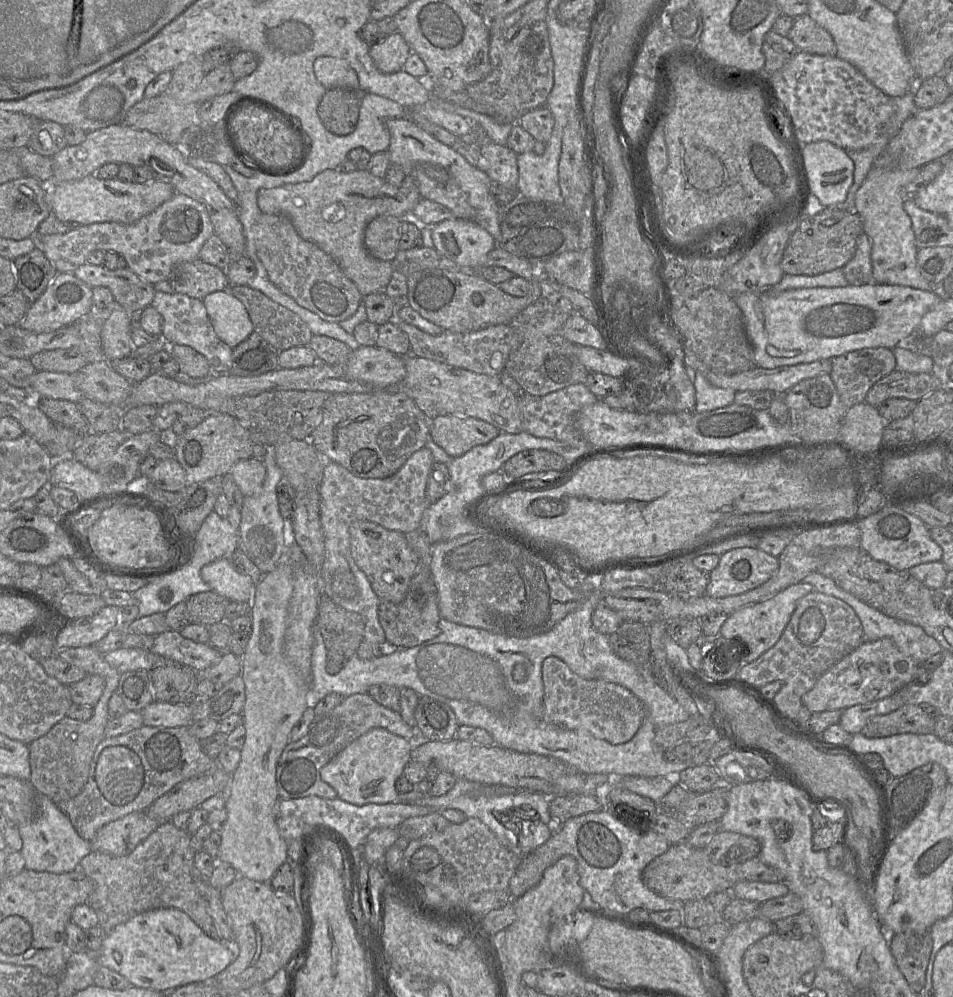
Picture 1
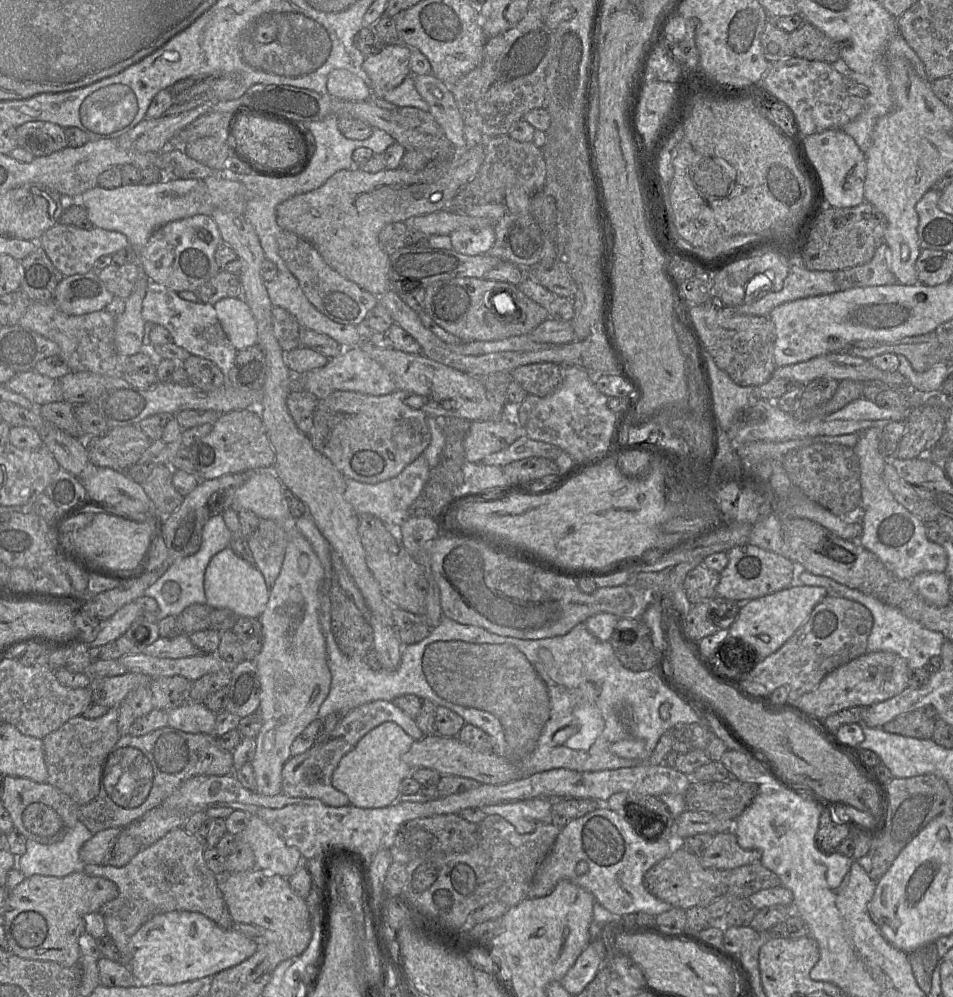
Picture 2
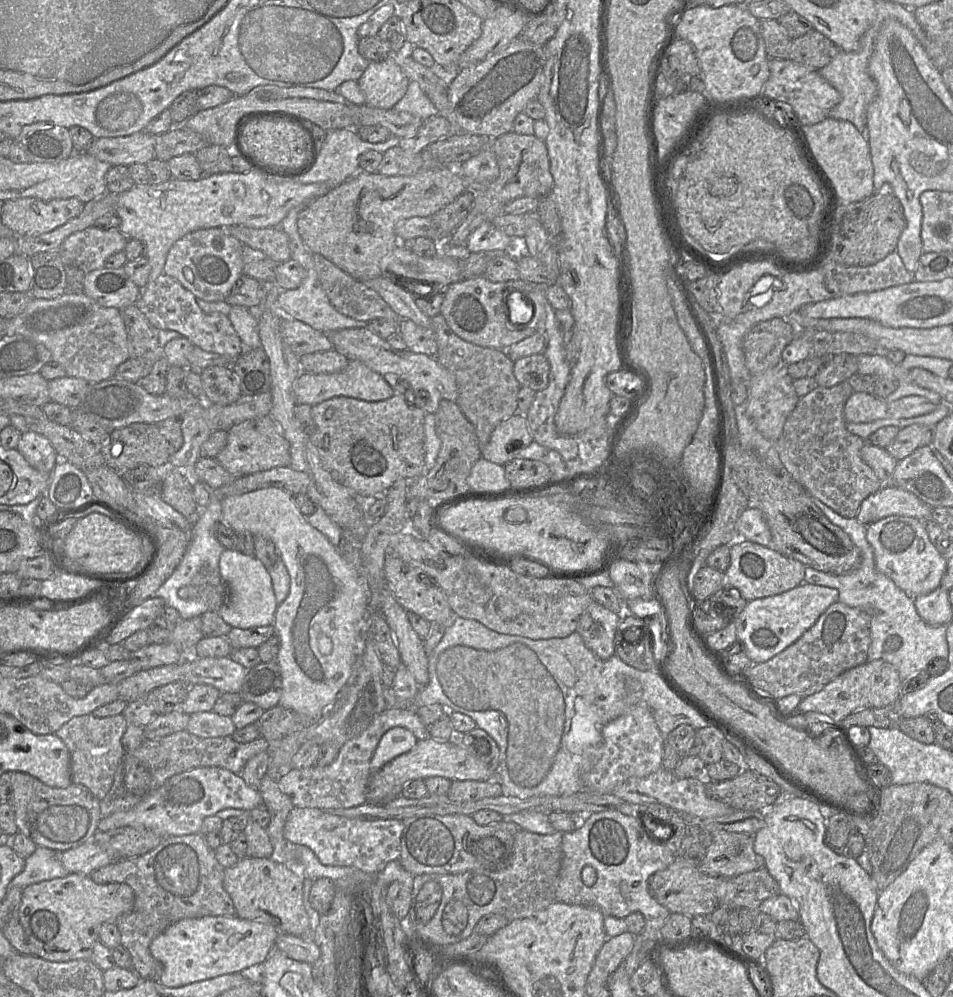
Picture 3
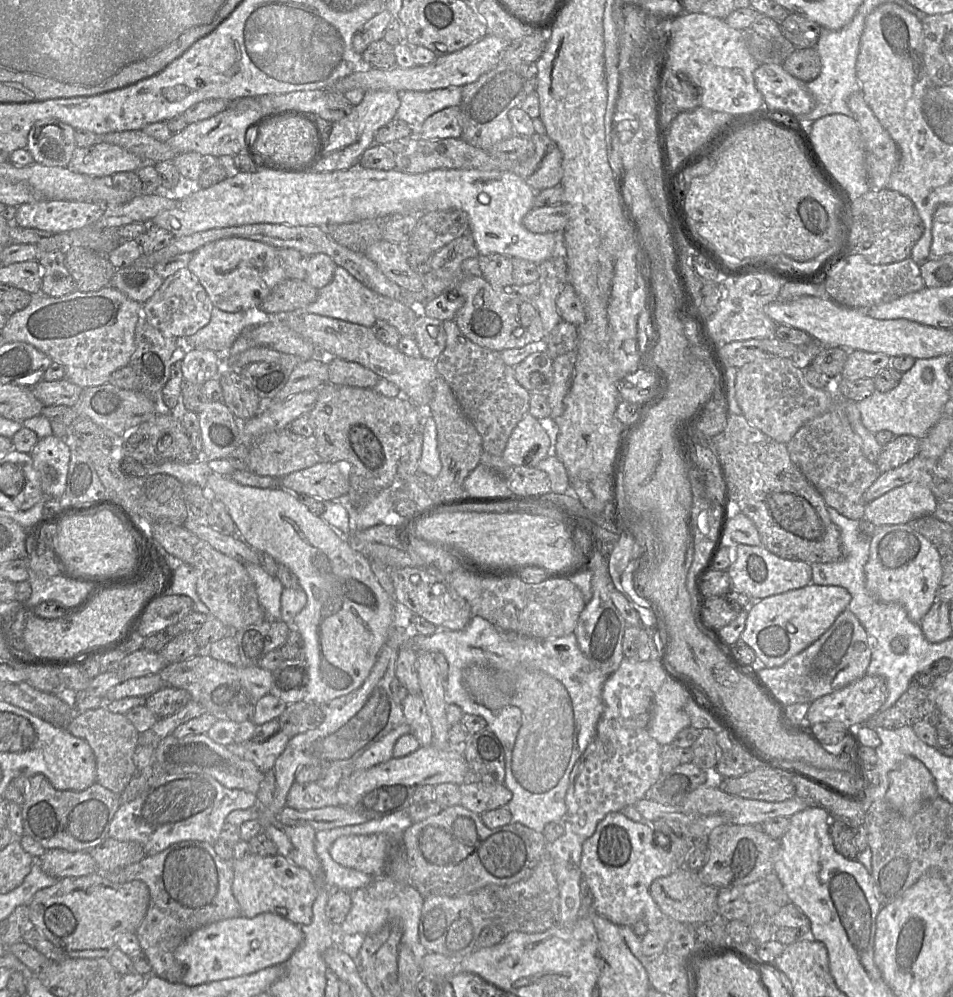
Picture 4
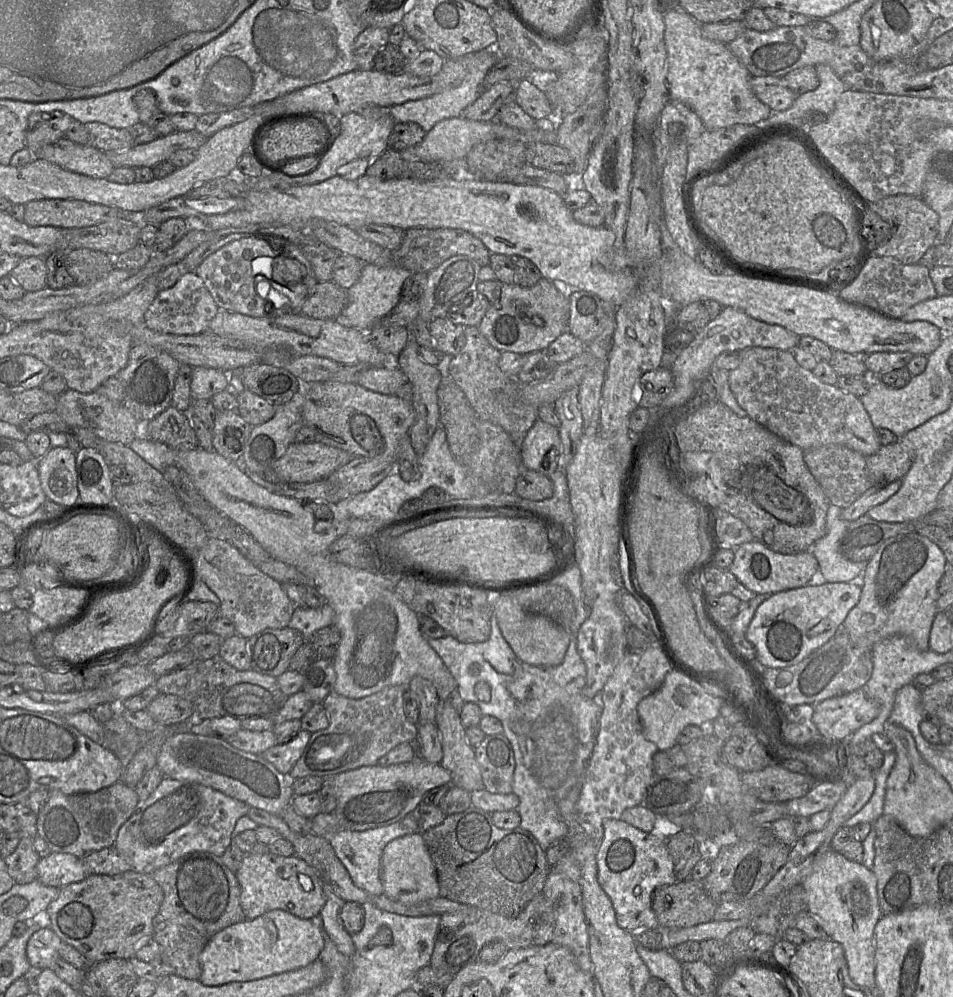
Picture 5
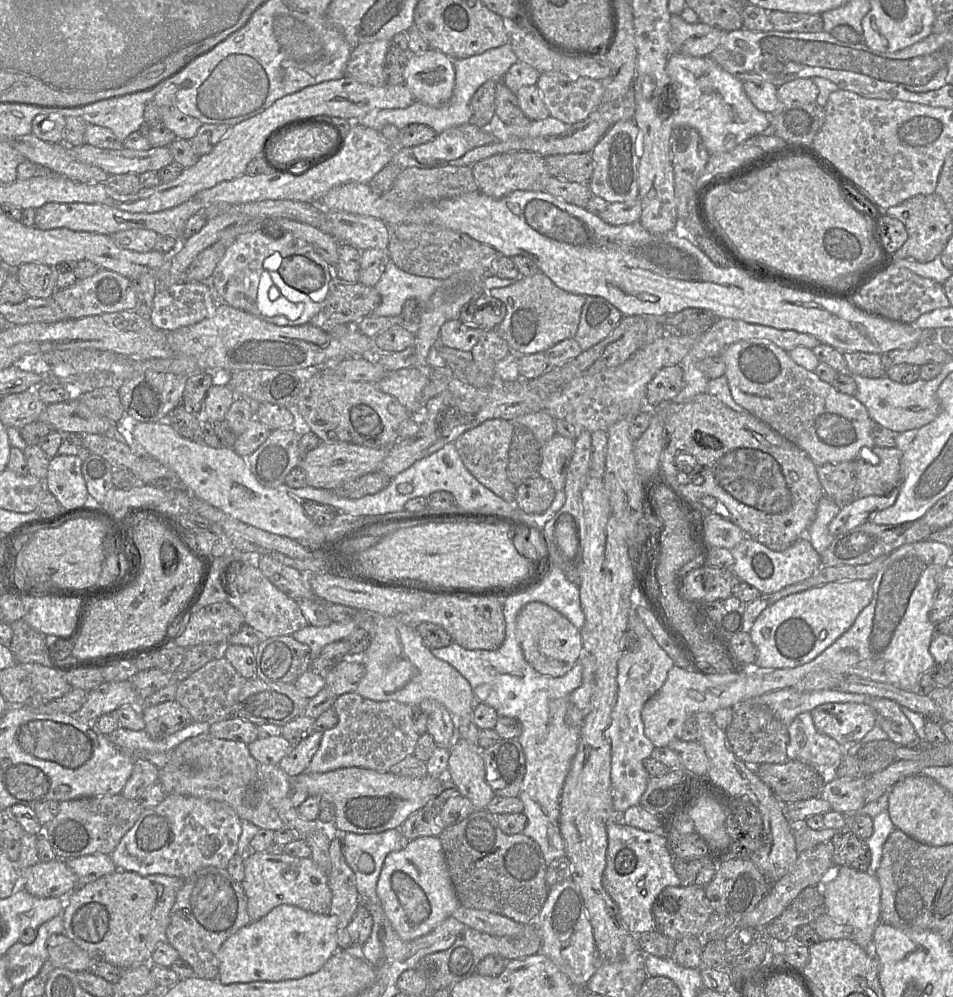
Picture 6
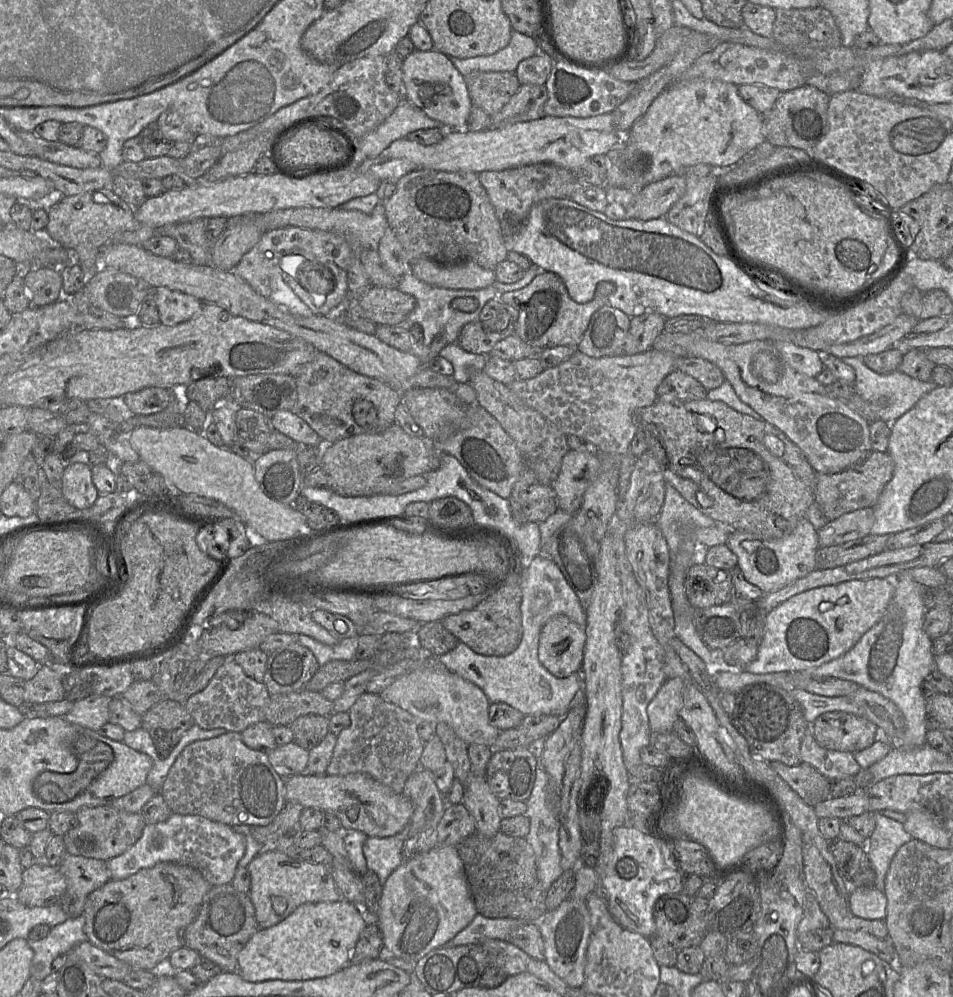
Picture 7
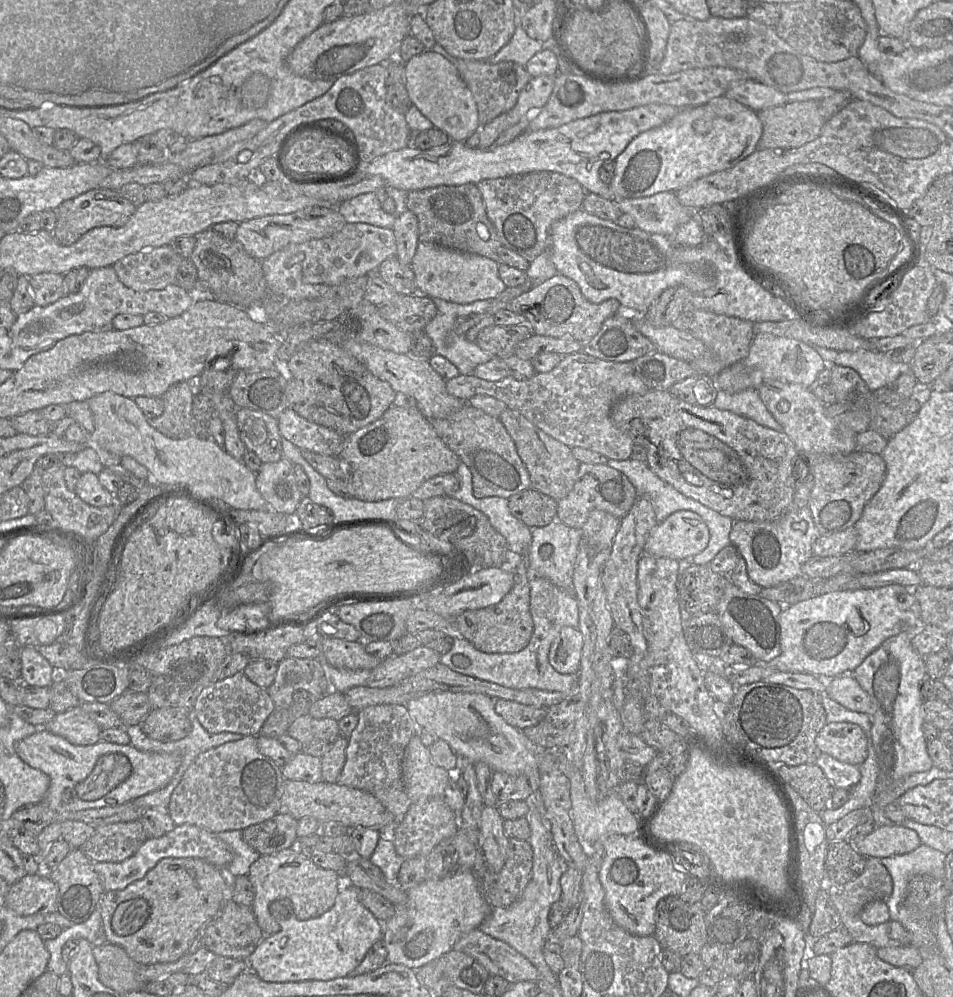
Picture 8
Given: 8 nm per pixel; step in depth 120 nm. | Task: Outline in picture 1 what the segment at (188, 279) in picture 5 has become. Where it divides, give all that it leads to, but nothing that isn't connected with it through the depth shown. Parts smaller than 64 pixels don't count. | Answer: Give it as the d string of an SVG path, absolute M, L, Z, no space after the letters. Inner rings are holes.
M156 291L151 303L161 315L163 321L161 337L167 345L184 345L202 354L208 361L212 373L223 375L232 366L232 348L216 334L202 300L184 294L169 294Z

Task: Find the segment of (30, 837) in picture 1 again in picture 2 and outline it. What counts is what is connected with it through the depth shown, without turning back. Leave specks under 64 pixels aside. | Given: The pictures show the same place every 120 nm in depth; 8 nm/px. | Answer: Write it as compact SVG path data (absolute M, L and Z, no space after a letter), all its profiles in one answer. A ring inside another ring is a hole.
M79 821L56 843L43 844L27 839L26 852L17 859L19 870L25 877L65 877L81 867L80 848L92 835Z

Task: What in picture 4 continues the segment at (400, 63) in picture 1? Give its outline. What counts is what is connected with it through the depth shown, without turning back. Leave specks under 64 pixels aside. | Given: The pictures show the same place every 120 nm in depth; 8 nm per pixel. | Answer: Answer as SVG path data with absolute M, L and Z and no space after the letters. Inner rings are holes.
M367 90L361 103L352 111L333 123L324 154L316 165L314 172L334 172L347 170L359 162L360 157L375 141L375 133L379 128L395 119L400 107L400 93L391 90Z

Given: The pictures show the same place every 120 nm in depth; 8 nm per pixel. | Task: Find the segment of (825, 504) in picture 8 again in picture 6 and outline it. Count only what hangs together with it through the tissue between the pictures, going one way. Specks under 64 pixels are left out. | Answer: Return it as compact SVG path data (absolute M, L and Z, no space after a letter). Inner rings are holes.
M895 447L862 449L855 460L854 500L870 495L885 496L901 485L902 452Z

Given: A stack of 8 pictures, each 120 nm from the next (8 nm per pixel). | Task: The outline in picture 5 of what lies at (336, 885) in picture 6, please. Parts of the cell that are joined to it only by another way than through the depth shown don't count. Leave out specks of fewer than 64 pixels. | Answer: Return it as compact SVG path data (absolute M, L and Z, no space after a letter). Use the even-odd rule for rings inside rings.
M325 883L324 893L326 902L319 913L321 927L335 943L338 951L347 957L351 957L355 953L355 946L351 935L344 928L339 915L345 901L335 895Z

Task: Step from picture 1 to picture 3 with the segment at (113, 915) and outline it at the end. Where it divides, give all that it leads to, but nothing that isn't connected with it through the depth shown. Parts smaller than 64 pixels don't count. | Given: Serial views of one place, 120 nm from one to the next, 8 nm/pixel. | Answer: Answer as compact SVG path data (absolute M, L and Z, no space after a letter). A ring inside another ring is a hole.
M200 833L196 834L188 834L182 836L170 836L163 838L162 841L156 846L154 849L149 852L139 855L132 858L126 858L122 860L117 860L107 866L103 866L99 869L94 870L89 876L98 884L107 884L107 883L125 883L129 885L133 891L135 896L135 902L132 910L116 920L116 926L121 934L121 945L123 945L130 953L133 963L133 970L143 979L152 979L154 981L158 981L162 972L163 965L153 957L150 951L151 942L162 932L164 932L168 927L173 925L174 923L187 918L201 918L205 916L234 916L236 915L236 910L233 904L233 901L229 894L223 887L223 879L224 879L225 868L218 862L215 857L214 850L210 848L210 846L205 841L204 837Z

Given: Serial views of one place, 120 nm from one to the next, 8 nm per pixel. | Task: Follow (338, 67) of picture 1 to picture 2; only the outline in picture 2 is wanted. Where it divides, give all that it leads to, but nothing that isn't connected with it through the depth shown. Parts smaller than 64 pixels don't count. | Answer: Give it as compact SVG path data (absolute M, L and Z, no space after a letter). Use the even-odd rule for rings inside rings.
M335 69L329 73L327 90L334 97L352 101L366 101L373 97L372 89L365 81L346 69Z

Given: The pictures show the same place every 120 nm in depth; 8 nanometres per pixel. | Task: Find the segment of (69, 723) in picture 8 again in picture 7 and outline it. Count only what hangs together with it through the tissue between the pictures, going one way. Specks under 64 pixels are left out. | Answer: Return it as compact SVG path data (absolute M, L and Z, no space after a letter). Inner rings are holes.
M89 695L74 702L72 710L65 719L73 724L99 731L109 722L109 704L112 698L101 695Z

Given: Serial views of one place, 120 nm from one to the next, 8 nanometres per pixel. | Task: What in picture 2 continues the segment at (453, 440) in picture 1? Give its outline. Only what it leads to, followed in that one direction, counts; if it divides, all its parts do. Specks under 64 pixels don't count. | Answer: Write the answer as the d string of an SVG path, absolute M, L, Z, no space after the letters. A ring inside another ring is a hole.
M506 419L472 421L463 443L466 461L481 463L486 456L508 448L522 435L525 430Z

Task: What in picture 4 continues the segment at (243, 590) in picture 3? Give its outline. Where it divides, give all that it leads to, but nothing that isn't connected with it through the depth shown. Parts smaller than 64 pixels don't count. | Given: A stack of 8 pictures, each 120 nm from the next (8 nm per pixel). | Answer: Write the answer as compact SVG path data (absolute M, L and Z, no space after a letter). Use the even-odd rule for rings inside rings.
M244 564L244 566L255 585L259 604L265 613L265 621L279 621L284 586L277 577L269 575L260 564Z

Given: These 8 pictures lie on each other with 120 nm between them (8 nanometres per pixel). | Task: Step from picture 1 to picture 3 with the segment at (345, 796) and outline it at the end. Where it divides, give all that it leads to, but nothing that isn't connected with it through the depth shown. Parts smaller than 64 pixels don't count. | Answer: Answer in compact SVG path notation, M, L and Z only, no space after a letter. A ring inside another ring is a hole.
M394 727L381 738L370 762L371 774L380 770L391 760L408 753L417 744L418 739L407 729Z

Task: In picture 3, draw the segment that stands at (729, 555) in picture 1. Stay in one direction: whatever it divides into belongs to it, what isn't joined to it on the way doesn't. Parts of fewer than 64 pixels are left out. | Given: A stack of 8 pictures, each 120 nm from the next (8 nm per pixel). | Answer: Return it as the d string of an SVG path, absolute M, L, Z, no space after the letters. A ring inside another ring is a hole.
M736 539L730 545L730 564L725 571L724 590L737 589L747 601L786 592L804 581L806 566L768 546Z

